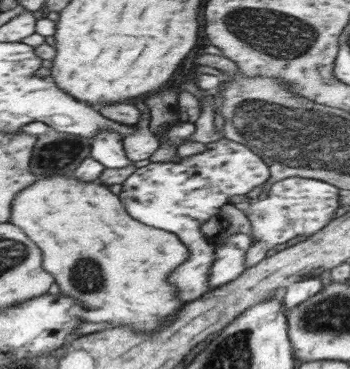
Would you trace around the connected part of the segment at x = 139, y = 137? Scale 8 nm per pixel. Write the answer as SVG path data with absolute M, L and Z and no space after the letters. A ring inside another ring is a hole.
M137 102L137 108L141 112L141 120L137 122L135 134L127 136L123 140L123 146L129 160L147 160L153 152L158 150L160 142L150 131L150 110L143 102Z

